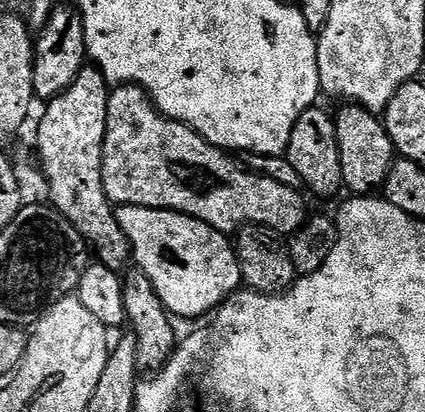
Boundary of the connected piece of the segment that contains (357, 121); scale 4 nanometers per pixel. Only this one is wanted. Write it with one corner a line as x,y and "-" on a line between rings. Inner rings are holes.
351,103
335,110
334,120
338,135
338,159
342,159
344,189
352,195
372,195
383,190
386,175
390,175
390,167
398,157
383,120
370,110

